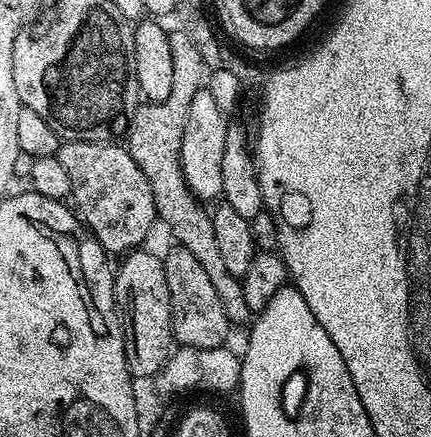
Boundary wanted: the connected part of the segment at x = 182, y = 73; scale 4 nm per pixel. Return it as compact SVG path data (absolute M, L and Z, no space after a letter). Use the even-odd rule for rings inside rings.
M176 30L170 32L170 45L174 51L174 73L172 74L172 94L164 98L164 102L143 103L130 119L130 128L124 137L125 147L130 149L132 158L136 158L136 166L144 170L144 178L148 178L148 186L152 186L152 198L158 211L157 219L166 223L166 228L175 236L177 247L190 251L200 266L208 273L212 287L220 298L220 306L224 306L224 314L231 325L245 325L252 313L248 302L244 302L244 290L241 279L232 274L224 266L216 233L212 230L212 218L207 205L192 194L188 182L184 178L184 170L180 162L180 146L184 138L184 122L188 118L188 106L192 106L192 98L203 91L208 69L196 42L189 31Z

